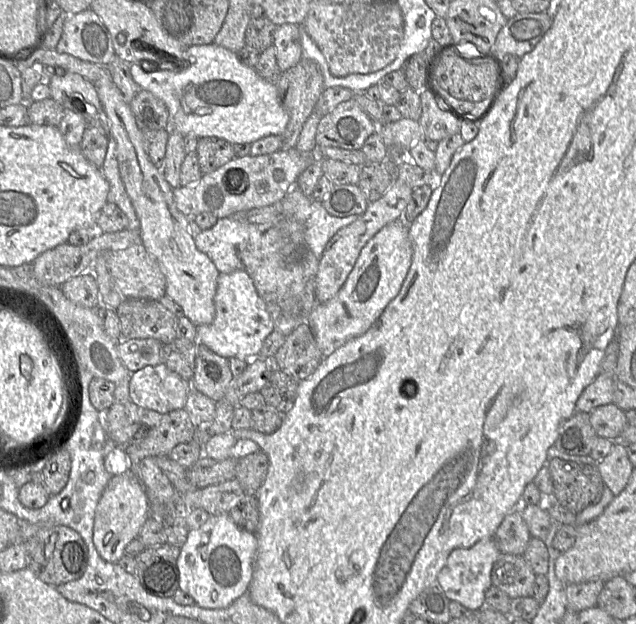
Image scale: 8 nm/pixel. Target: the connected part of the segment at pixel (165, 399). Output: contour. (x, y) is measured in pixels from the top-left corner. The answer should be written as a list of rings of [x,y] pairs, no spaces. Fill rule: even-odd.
[[[160,363],[130,374],[128,399],[139,408],[150,409],[163,415],[183,409],[191,390],[189,381],[185,381],[164,363]]]

